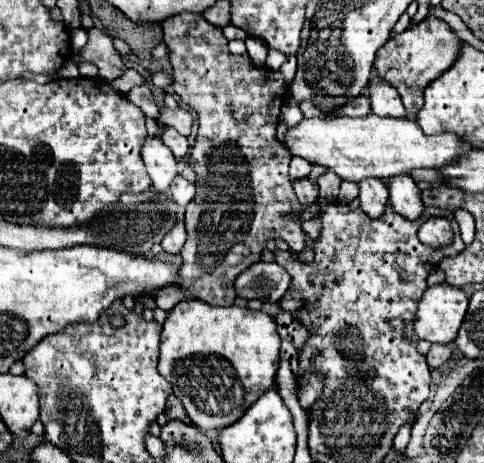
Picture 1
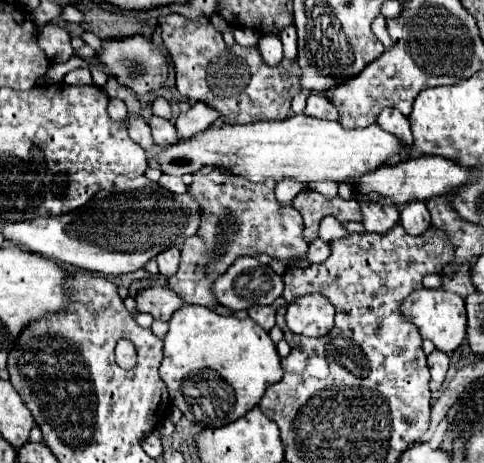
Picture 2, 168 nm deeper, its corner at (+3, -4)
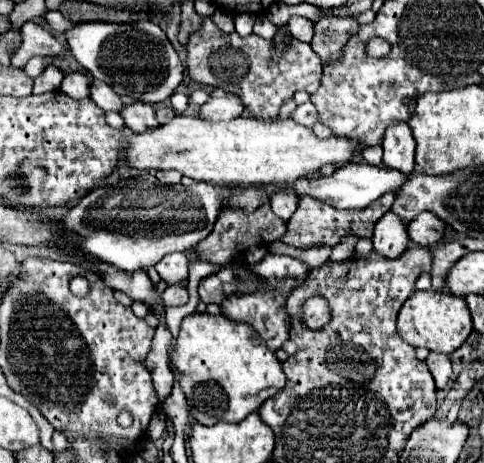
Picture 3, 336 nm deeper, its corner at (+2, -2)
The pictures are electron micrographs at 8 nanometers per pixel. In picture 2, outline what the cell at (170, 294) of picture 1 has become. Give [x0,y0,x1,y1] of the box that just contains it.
[135,286,183,320]

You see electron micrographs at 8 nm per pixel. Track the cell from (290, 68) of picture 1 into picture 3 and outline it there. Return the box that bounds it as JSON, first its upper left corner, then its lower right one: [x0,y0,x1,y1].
[284,16,312,42]

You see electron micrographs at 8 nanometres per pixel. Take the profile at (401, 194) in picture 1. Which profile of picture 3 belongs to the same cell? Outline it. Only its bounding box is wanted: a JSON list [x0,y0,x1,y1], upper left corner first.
[408,212,444,246]

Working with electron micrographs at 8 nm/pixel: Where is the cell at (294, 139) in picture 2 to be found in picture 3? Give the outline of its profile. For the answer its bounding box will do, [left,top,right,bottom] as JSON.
[126,116,358,186]

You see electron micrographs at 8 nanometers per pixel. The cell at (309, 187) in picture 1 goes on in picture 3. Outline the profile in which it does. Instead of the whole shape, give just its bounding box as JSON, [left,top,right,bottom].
[280,194,394,248]

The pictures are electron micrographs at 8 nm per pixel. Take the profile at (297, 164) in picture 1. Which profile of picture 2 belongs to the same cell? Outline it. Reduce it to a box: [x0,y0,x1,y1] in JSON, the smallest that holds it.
[275,180,307,204]

